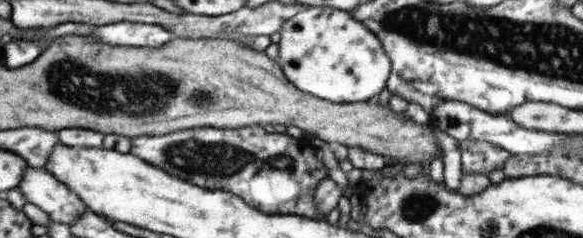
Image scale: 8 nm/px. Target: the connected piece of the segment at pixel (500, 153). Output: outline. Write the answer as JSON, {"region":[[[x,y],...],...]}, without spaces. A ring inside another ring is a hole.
{"region":[[[464,140],[459,142],[462,173],[490,173],[503,166],[511,153],[498,144],[486,140]]]}

